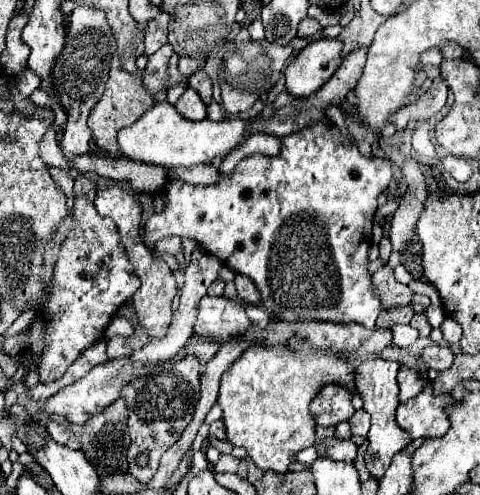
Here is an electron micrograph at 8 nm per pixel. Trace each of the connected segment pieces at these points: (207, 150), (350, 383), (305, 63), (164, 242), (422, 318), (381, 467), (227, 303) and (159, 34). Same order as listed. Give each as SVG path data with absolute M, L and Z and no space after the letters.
M156 103L148 109L142 119L118 133L120 151L134 161L152 163L160 167L192 167L200 163L212 163L216 157L226 157L248 137L246 119L224 119L224 121L188 121L184 119L174 105Z
M250 345L220 381L218 405L222 407L226 439L234 447L244 447L262 471L288 473L292 455L316 443L316 423L308 405L326 383L340 383L354 391L354 369L346 361L312 347L294 351L284 345Z
M316 39L286 67L286 91L296 97L314 95L340 67L342 41Z
M164 237L156 243L158 253L172 253L176 255L182 249L182 239L180 237Z
M416 313L416 315L412 317L410 325L412 325L414 329L418 329L418 331L420 331L420 337L428 337L428 335L430 335L430 331L432 331L432 327L430 327L430 323L428 323L428 319L426 319L426 315L424 315L424 313Z
M372 359L360 365L358 373L356 373L356 387L358 393L364 399L364 409L372 415L372 427L368 431L368 451L366 451L366 467L370 471L370 475L374 479L382 479L382 475L386 473L386 469L392 463L392 457L402 451L410 441L410 433L406 433L404 429L398 427L396 423L396 407L398 407L398 383L396 383L396 375L398 375L400 365L396 361L386 361L386 359Z
M204 295L198 303L198 315L194 329L212 337L234 337L242 335L250 327L250 319L244 307L226 297Z
M160 13L156 15L148 25L146 25L146 55L156 53L162 45L168 43L168 23L170 23L170 15L168 13Z

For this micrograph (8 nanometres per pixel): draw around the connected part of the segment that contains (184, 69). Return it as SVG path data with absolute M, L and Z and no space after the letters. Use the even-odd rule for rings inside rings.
M182 57L180 59L180 73L184 75L184 77L190 77L192 73L196 73L198 69L202 69L204 67L204 59L194 59L194 57Z

